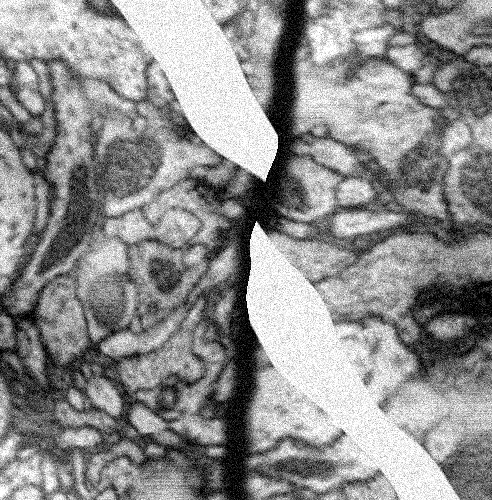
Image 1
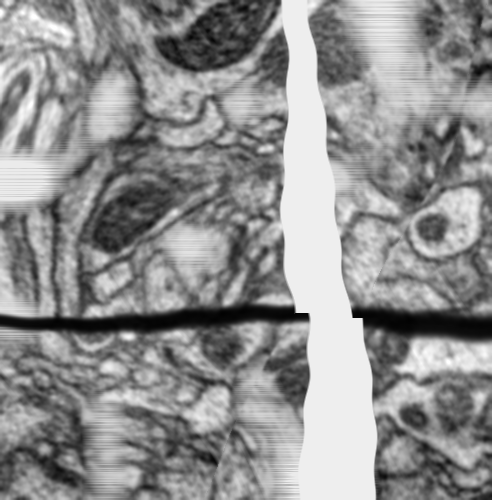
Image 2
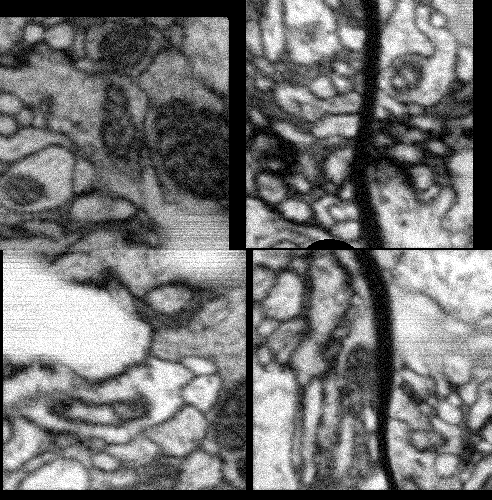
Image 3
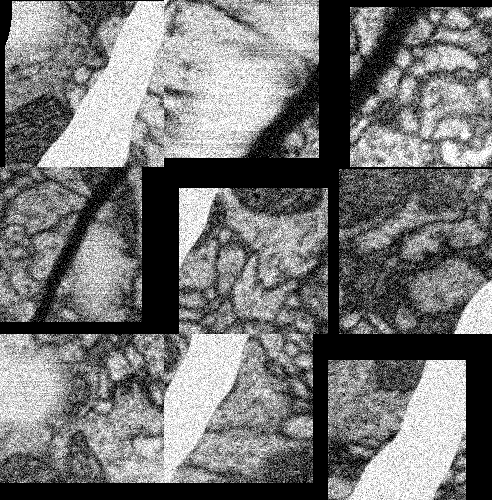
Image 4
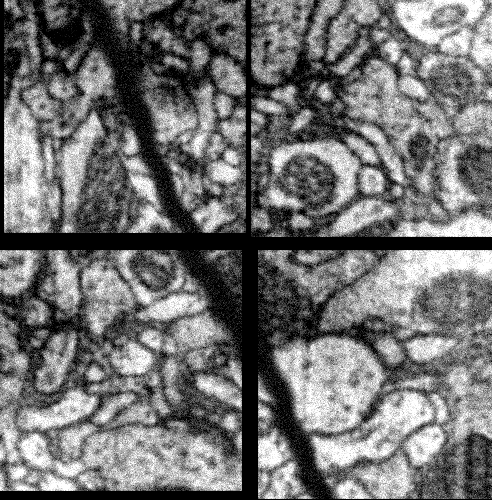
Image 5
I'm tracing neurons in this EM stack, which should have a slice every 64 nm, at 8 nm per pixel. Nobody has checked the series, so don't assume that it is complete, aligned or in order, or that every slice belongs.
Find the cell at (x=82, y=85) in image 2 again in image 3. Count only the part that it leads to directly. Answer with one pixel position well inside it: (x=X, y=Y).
(x=259, y=280)

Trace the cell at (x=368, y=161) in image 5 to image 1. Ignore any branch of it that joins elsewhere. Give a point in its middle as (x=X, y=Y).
(x=329, y=153)

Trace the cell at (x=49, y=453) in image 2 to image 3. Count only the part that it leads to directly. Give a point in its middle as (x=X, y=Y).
(x=274, y=190)

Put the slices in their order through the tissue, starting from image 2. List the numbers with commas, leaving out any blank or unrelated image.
2, 4, 3, 1, 5

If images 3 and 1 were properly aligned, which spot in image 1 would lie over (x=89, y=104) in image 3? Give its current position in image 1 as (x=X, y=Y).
(x=405, y=124)

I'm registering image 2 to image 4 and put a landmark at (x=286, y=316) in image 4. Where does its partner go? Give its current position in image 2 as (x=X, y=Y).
(x=146, y=148)

